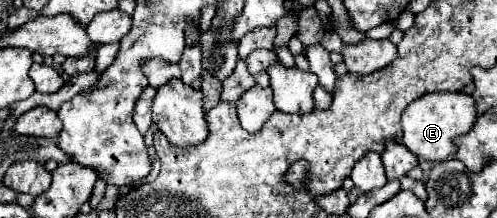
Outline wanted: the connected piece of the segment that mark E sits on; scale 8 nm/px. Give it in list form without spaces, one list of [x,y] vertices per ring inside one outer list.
[[[465,92],[425,94],[415,102],[411,102],[401,116],[403,144],[419,158],[425,158],[431,162],[443,162],[455,154],[453,140],[461,134],[467,134],[475,124],[475,120],[477,120],[477,108],[475,108],[473,96]]]

